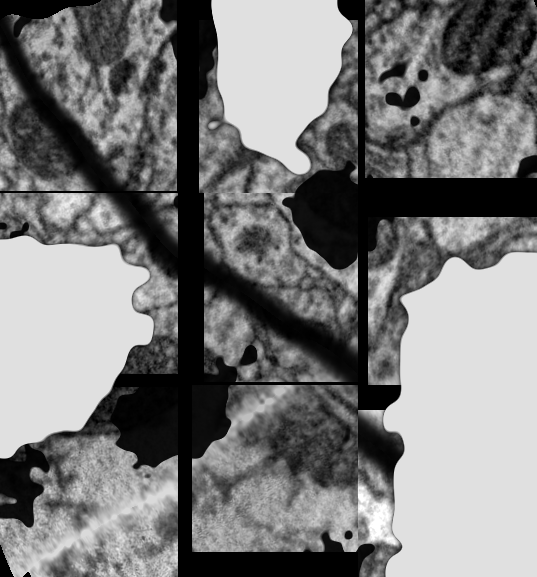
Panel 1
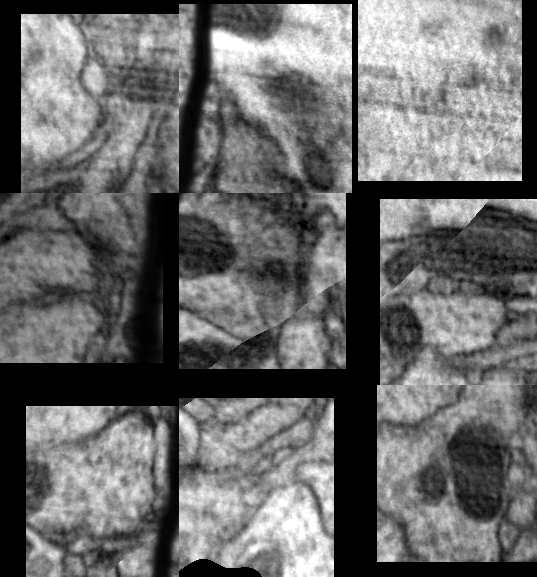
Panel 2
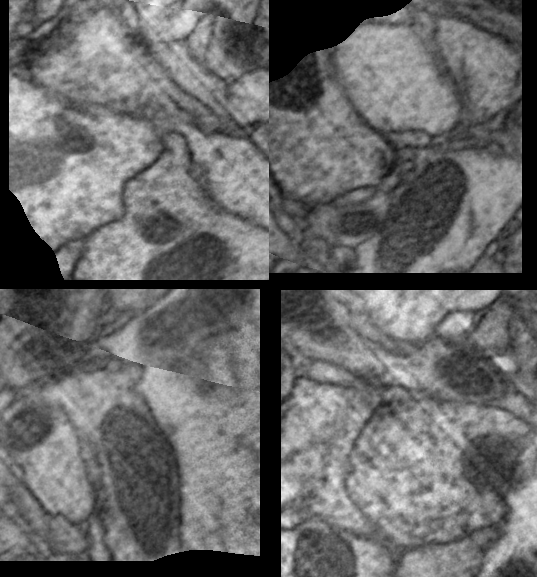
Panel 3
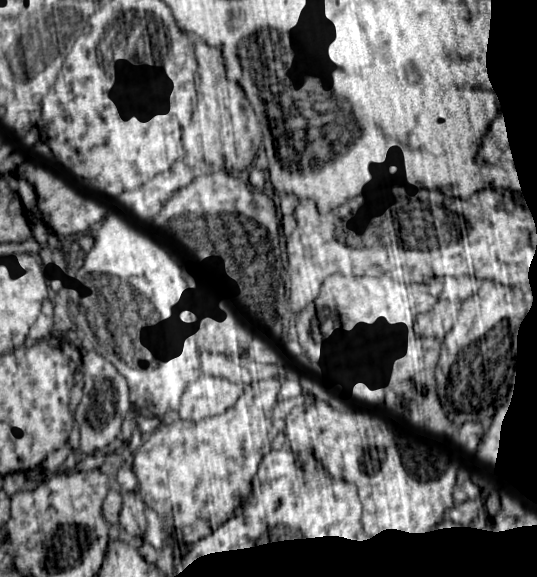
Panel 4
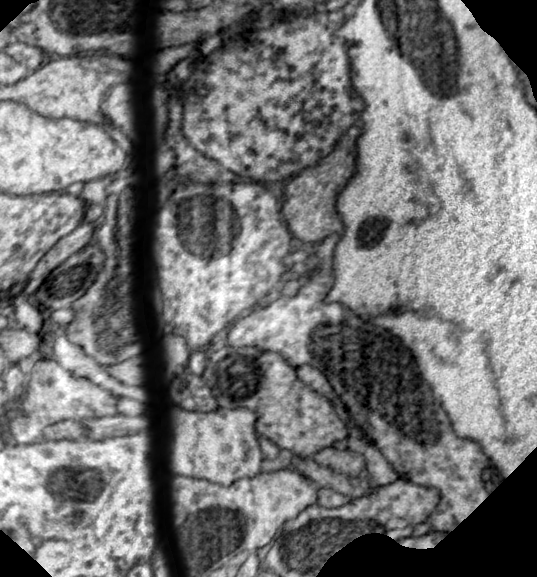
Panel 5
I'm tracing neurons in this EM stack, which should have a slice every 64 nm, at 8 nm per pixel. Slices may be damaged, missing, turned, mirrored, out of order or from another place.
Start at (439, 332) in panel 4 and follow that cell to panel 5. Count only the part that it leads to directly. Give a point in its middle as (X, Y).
(348, 463)

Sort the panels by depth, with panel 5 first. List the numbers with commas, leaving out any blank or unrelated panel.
5, 2, 3, 1, 4

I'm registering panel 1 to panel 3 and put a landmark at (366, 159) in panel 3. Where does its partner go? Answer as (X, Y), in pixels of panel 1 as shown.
(394, 122)

